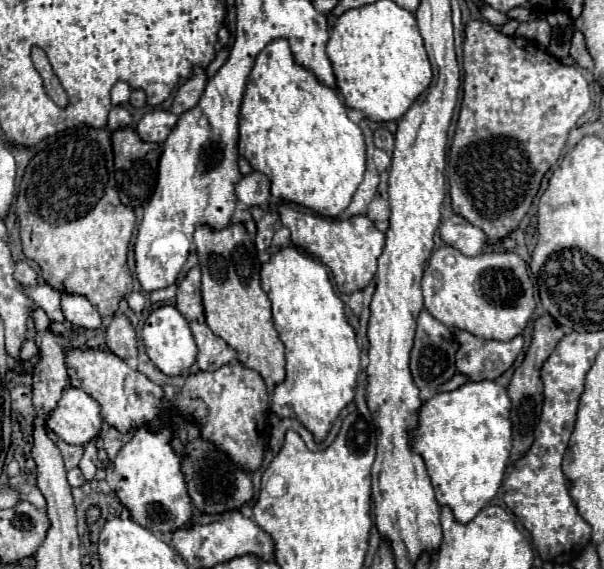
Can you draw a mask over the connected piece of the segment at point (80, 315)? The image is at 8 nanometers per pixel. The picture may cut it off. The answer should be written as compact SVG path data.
M62 295L62 311L66 321L78 329L98 329L102 325L98 311L82 295Z

